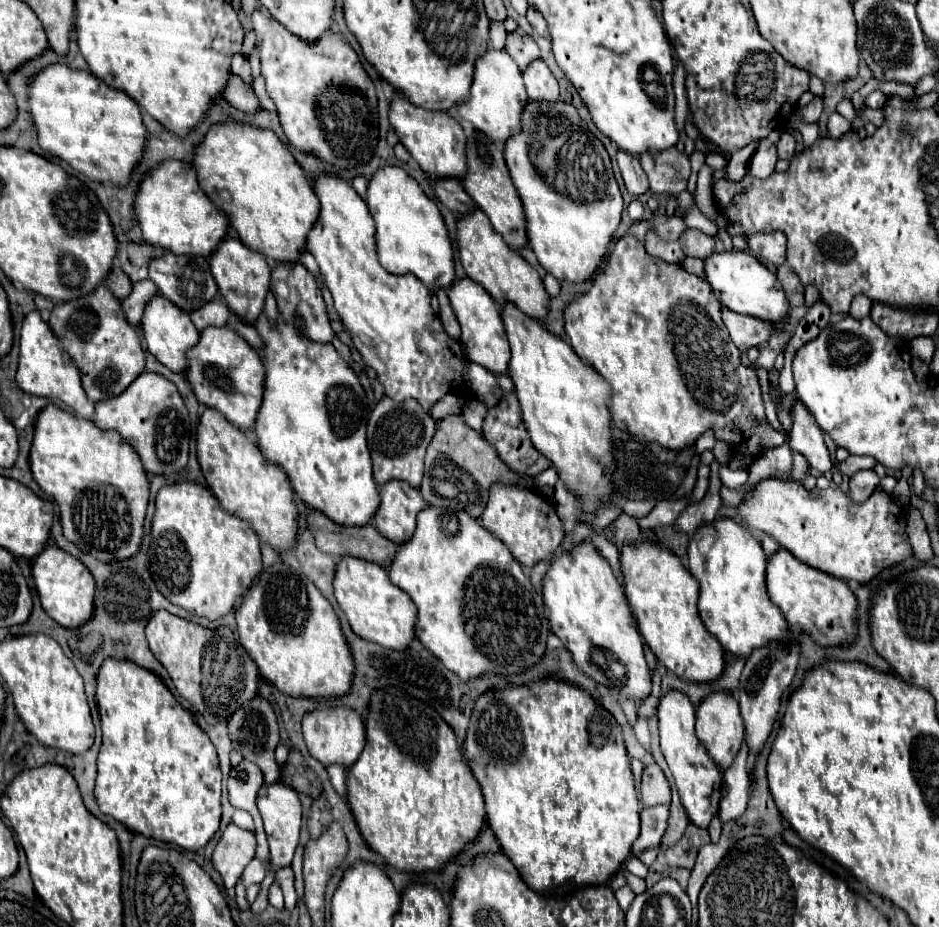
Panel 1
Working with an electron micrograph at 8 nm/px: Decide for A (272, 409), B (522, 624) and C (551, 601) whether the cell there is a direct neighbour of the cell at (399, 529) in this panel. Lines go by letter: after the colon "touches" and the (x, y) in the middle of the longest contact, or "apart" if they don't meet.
A: touches (379, 506)
B: touches (415, 527)
C: apart

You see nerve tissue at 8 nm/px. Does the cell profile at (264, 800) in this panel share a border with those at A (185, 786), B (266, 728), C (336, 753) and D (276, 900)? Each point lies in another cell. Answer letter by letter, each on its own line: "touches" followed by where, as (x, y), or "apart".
A: apart
B: touches (271, 783)
C: apart
D: touches (267, 893)

